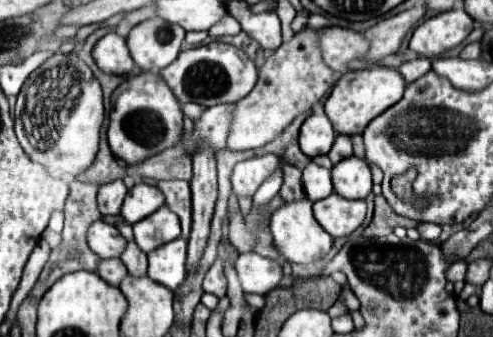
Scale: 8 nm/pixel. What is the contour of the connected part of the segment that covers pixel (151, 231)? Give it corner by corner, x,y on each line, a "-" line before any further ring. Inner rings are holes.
167,206
159,208
151,216
139,220
133,224
135,242
143,252
151,252
153,248
159,248
181,234
179,216
175,216

